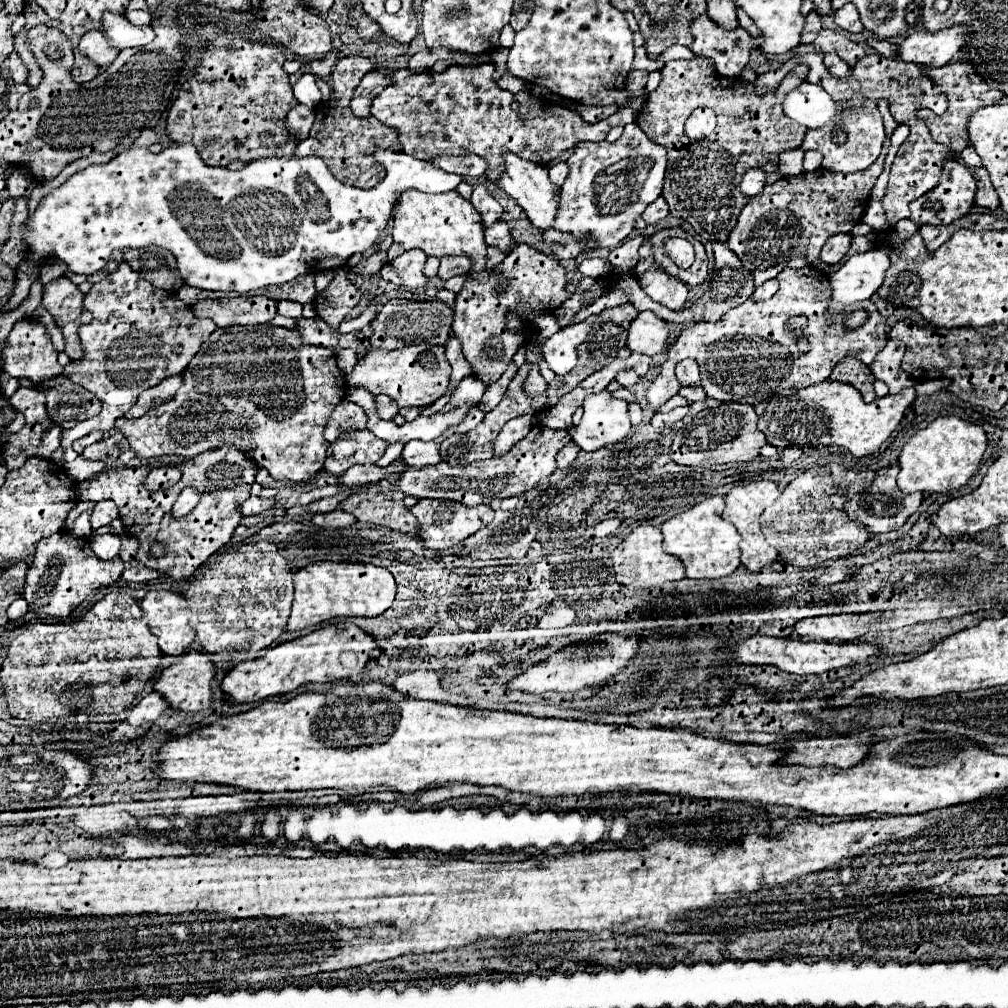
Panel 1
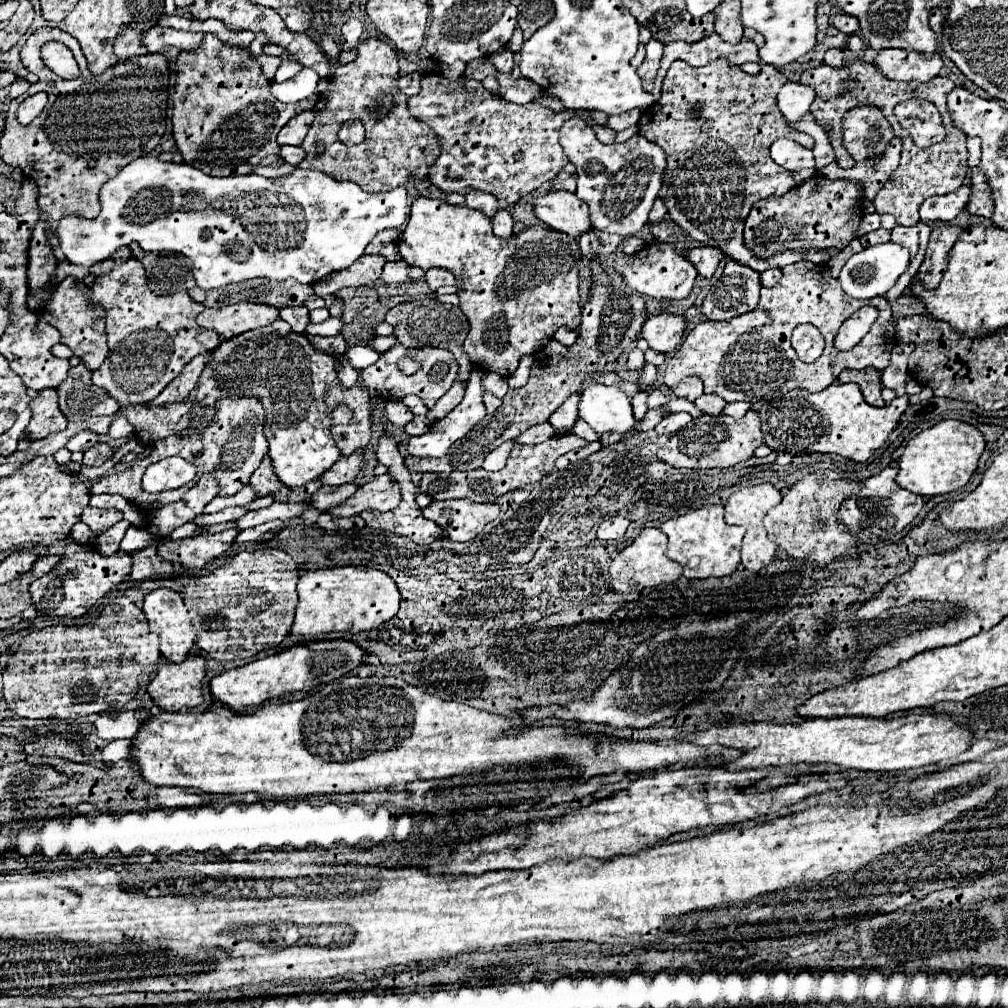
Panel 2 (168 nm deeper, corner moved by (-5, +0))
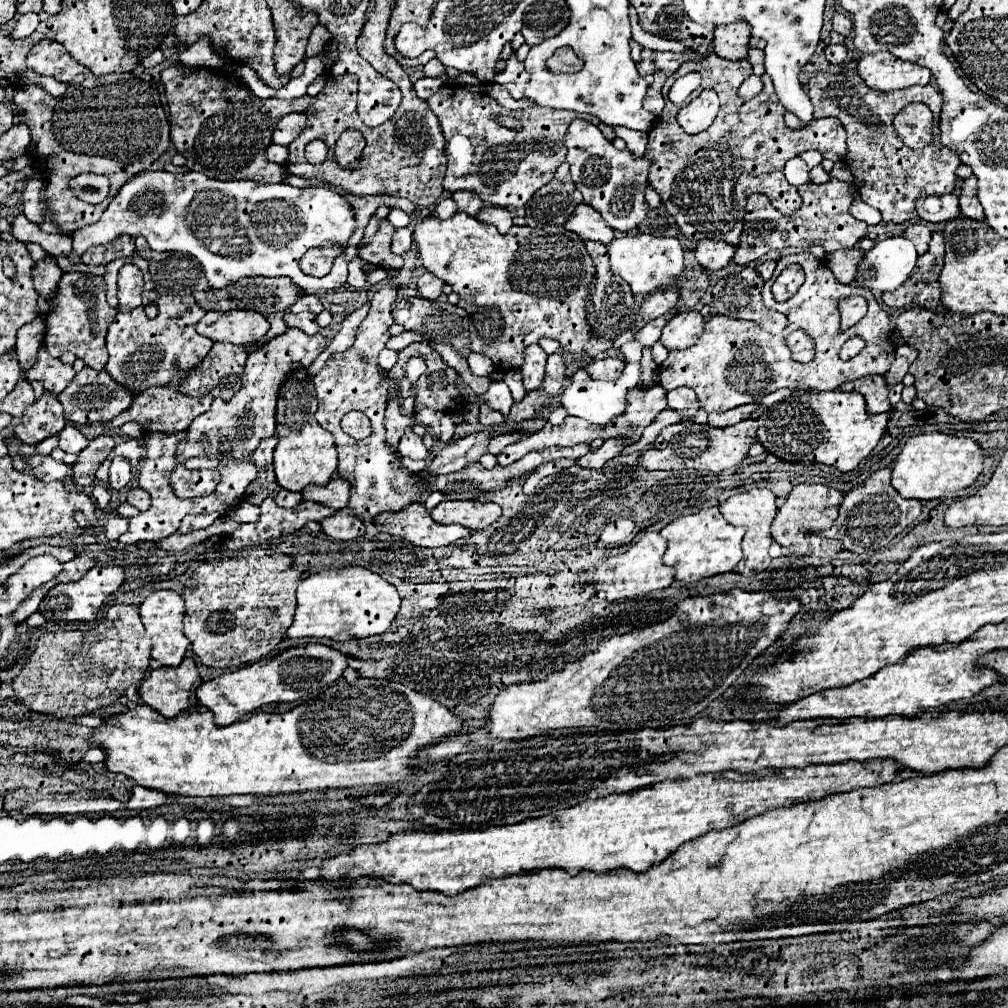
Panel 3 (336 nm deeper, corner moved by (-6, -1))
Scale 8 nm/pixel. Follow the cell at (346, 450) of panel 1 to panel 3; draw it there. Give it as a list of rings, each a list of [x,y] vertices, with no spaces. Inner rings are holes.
[[[332,479],[328,485],[324,487],[316,487],[316,485],[308,485],[302,491],[304,501],[314,501],[314,503],[322,503],[330,509],[344,509],[348,503],[348,485],[342,479]]]

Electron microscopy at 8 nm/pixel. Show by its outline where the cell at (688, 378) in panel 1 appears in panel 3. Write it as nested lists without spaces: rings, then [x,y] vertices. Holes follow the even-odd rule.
[[[680,387],[676,391],[670,391],[668,393],[668,407],[672,411],[678,411],[684,419],[694,417],[698,413],[698,409],[700,409],[696,393],[688,391],[688,387]]]

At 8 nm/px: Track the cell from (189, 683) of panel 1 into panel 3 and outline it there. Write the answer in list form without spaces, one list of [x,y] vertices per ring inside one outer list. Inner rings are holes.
[[[186,657],[178,667],[158,667],[138,687],[142,701],[164,717],[176,717],[188,709],[192,685],[198,679],[198,669],[192,657]]]

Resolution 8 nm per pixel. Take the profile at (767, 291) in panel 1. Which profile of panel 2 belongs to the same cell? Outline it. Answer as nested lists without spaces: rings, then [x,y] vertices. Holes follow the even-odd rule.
[[[771,268],[771,270],[761,272],[761,284],[767,286],[767,288],[777,286],[779,280],[781,280],[781,270],[779,270],[779,268]]]

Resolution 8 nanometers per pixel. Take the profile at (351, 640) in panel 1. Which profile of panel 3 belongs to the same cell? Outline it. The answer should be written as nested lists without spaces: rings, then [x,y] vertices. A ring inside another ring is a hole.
[[[308,643],[296,649],[286,649],[272,659],[260,659],[254,665],[246,665],[242,669],[234,669],[216,679],[210,679],[196,689],[196,699],[200,705],[214,713],[214,723],[218,727],[226,727],[230,723],[242,721],[248,713],[264,705],[300,701],[312,689],[320,689],[340,679],[346,667],[348,657],[344,653],[326,645]]]

